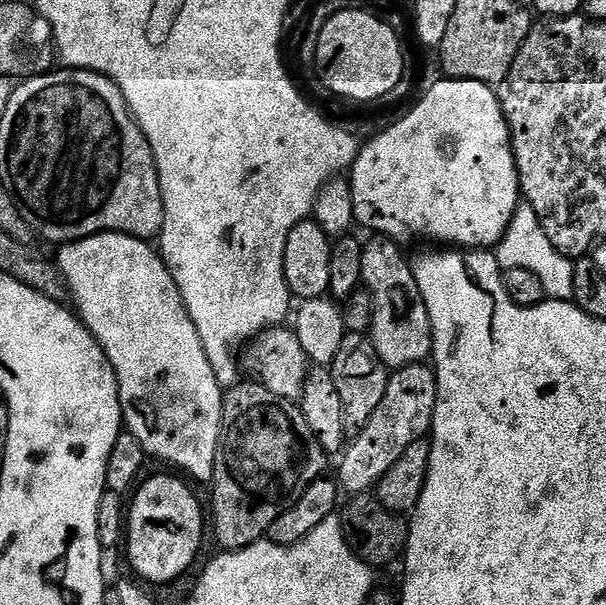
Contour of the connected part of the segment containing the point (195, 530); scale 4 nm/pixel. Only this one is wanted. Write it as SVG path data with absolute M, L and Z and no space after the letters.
M151 476L148 480L146 477L134 493L131 517L127 520L127 556L136 572L132 573L144 581L152 580L147 581L152 585L167 584L185 575L203 548L204 501L202 504L195 497L186 479L175 476Z

